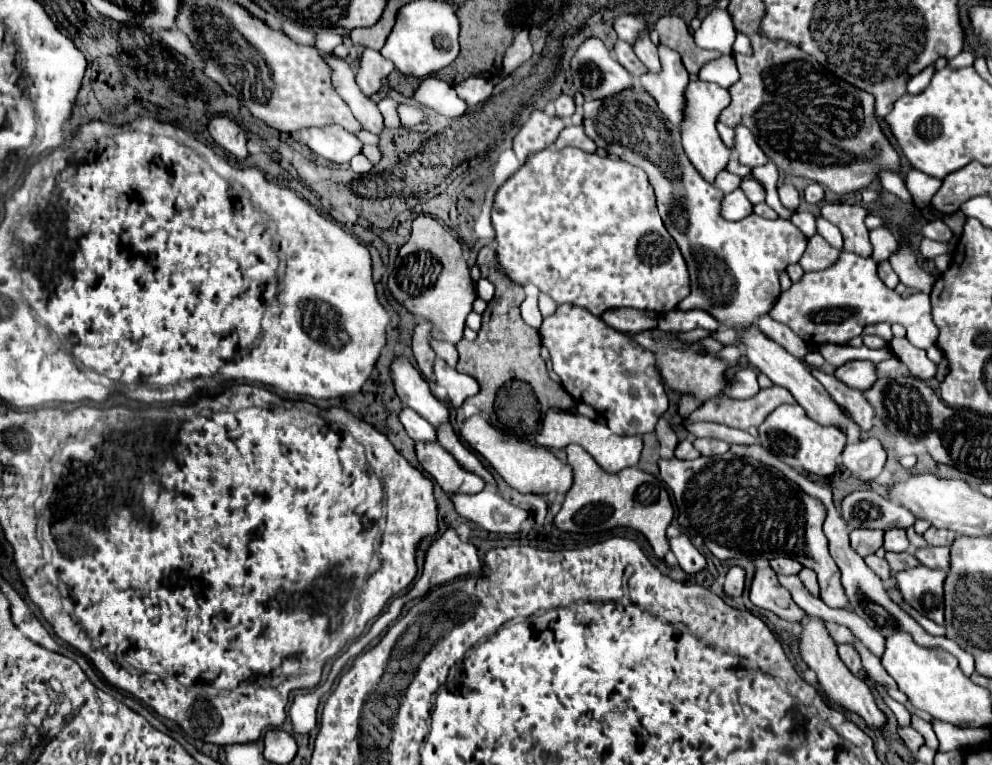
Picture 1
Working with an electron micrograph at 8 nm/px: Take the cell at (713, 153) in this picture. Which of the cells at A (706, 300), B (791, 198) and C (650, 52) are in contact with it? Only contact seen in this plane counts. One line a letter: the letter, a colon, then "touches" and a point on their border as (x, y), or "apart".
A: touches (690, 160)
B: apart
C: apart

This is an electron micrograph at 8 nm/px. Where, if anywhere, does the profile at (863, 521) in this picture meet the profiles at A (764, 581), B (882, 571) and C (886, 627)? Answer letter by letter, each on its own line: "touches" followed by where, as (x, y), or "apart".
A: apart
B: apart
C: touches (841, 514)

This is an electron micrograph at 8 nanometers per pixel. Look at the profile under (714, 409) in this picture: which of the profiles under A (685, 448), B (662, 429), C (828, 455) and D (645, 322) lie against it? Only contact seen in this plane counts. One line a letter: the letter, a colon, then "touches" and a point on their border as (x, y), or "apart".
A: apart
B: apart
C: touches (772, 411)
D: apart

